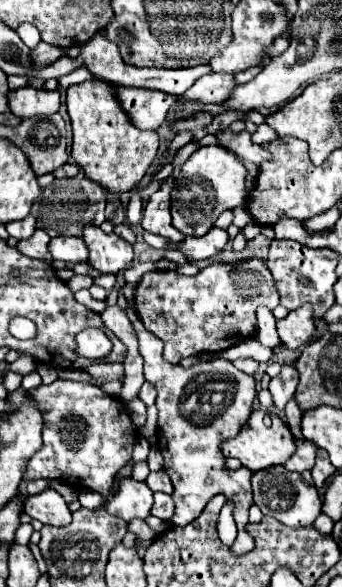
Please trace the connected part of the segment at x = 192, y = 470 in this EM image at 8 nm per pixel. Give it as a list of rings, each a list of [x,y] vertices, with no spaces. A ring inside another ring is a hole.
[[[129,307],[127,317],[135,329],[135,335],[139,339],[139,351],[145,359],[143,367],[145,367],[145,379],[149,383],[155,385],[155,389],[159,391],[157,395],[157,409],[159,409],[159,451],[165,459],[165,471],[173,481],[173,501],[175,501],[175,515],[171,519],[173,525],[185,527],[191,521],[195,521],[195,517],[199,517],[199,513],[205,509],[207,501],[213,495],[223,493],[227,497],[227,501],[233,501],[233,517],[237,525],[238,534],[235,543],[231,545],[231,553],[233,555],[245,555],[249,553],[255,543],[253,537],[245,531],[247,525],[247,517],[249,517],[249,507],[253,503],[253,491],[251,491],[251,477],[253,473],[247,467],[241,467],[237,471],[227,471],[225,465],[225,457],[219,449],[219,445],[229,439],[235,437],[239,433],[239,429],[247,423],[249,415],[251,415],[251,405],[253,399],[257,395],[255,391],[255,379],[251,375],[241,373],[239,369],[235,369],[235,373],[239,375],[207,375],[207,361],[197,363],[195,367],[177,367],[167,363],[163,359],[163,341],[159,341],[151,331],[143,329],[143,323],[139,321],[139,315],[135,313],[133,307]],[[191,387],[213,387],[213,391],[191,391]],[[175,397],[177,399],[185,399],[187,405],[177,407],[175,405]]]

